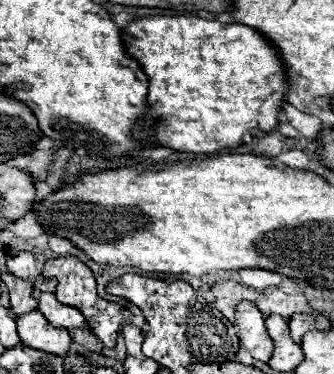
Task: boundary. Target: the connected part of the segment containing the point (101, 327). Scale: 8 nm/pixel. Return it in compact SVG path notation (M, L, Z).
M62 256L62 258L52 258L46 262L46 276L58 280L56 300L66 304L66 306L78 308L84 314L86 326L92 330L92 334L106 348L114 348L116 338L118 338L118 330L124 322L124 308L116 302L106 302L96 294L96 278L94 278L92 270L84 262L80 262L76 256Z

